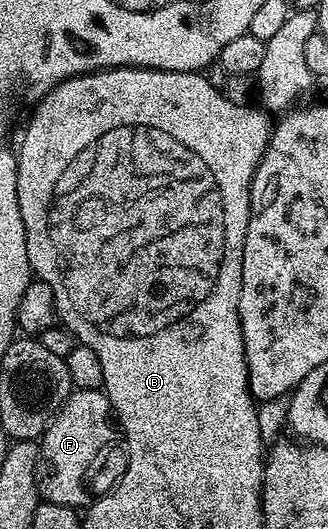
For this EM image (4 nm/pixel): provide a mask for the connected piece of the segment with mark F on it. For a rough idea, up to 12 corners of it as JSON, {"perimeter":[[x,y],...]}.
{"perimeter":[[72,391],[39,444],[43,500],[88,503],[111,440],[106,392]]}

